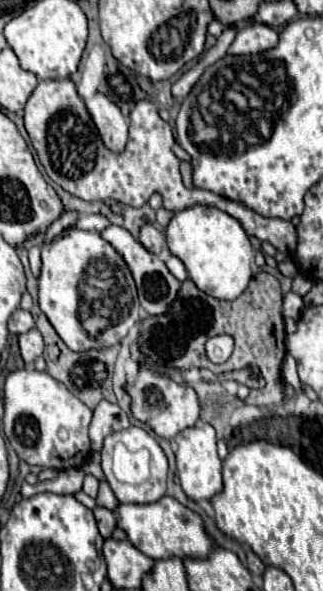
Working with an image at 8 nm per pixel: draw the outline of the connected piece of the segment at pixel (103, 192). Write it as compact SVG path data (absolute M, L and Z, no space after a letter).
M71 79L41 81L27 99L23 117L31 145L35 147L47 175L71 195L85 201L111 199L123 205L143 207L153 193L161 193L163 207L171 211L179 211L195 203L215 205L217 209L233 215L249 235L255 235L259 241L269 241L275 249L283 251L285 259L293 261L297 233L291 221L263 217L249 207L243 207L241 203L229 199L221 199L211 191L187 189L181 181L179 159L173 153L173 131L169 123L159 117L157 107L151 101L139 101L133 107L130 118L129 140L123 153L107 151Z

